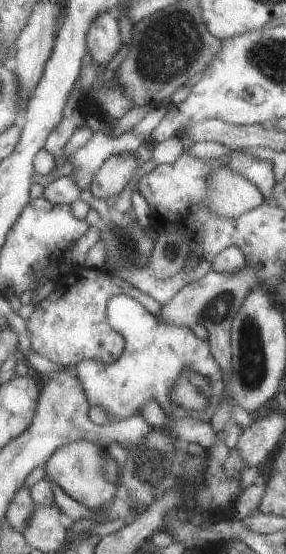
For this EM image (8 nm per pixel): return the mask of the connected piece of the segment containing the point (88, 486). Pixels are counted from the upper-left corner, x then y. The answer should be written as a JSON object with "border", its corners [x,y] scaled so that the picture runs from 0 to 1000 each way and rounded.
{"border":[[[255,794],[203,807],[143,841],[129,856],[154,856],[175,868],[192,870],[234,895],[287,908],[311,919],[353,919],[388,906],[392,899],[416,888],[402,872],[381,872],[364,859],[364,830],[388,825],[367,809],[332,803],[304,794]]]}

